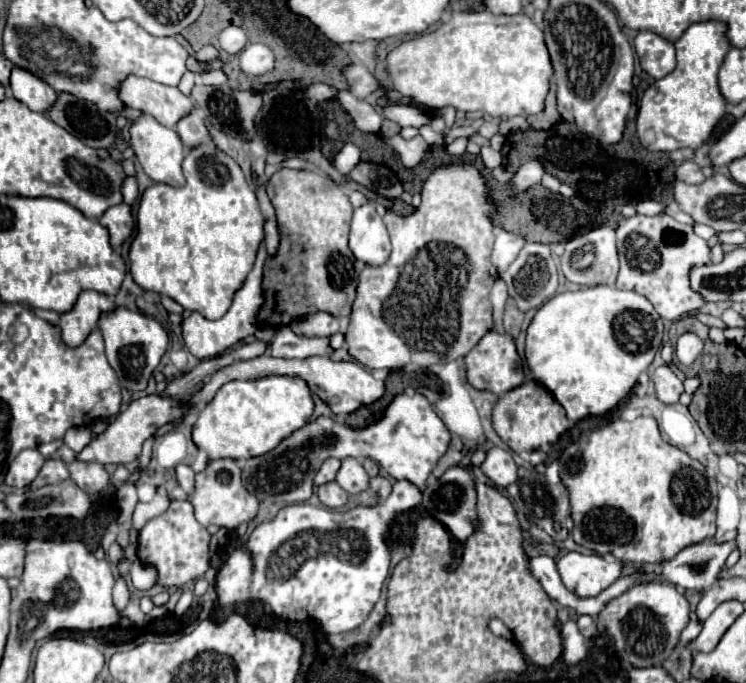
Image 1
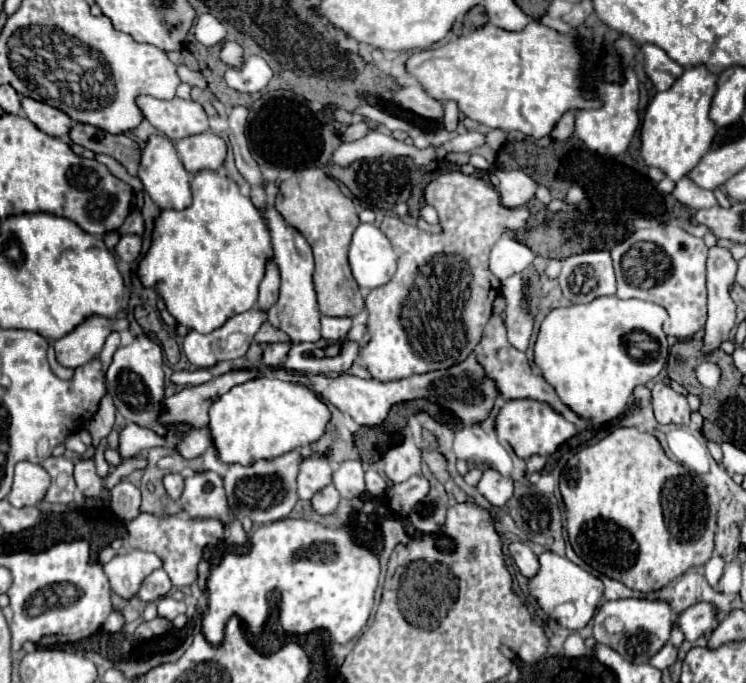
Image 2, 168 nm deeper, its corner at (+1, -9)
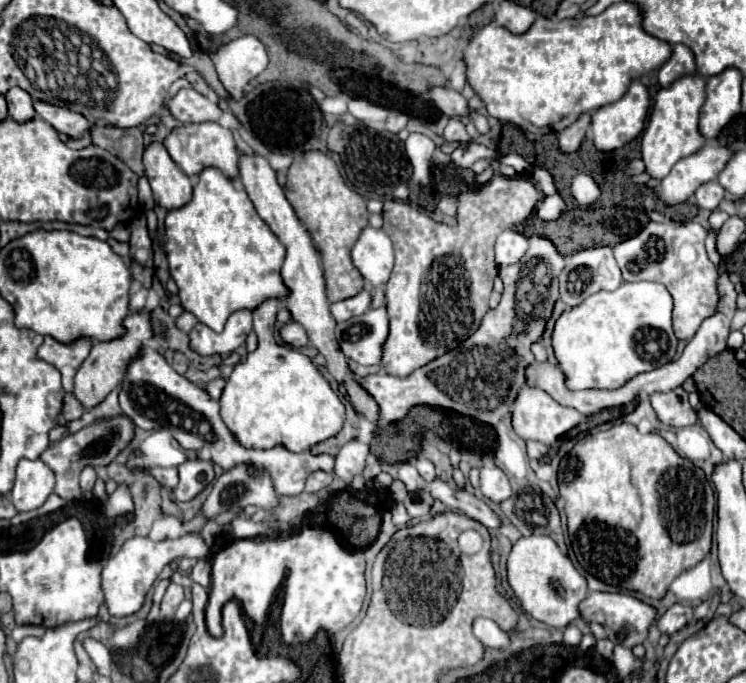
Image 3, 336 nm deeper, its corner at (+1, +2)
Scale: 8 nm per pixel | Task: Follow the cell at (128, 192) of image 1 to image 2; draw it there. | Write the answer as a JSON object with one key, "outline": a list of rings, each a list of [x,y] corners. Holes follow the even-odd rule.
{"outline":[[[130,212],[130,214],[128,214],[128,218],[124,220],[124,224],[120,226],[120,230],[118,230],[118,232],[122,235],[128,233],[142,235],[144,229],[144,220],[142,220],[140,212]]]}

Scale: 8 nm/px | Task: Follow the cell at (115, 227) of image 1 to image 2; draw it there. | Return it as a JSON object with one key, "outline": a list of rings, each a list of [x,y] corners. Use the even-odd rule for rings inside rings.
{"outline":[[[136,234],[120,236],[118,244],[114,246],[114,252],[122,262],[134,262],[140,256],[140,250],[142,250],[142,238]]]}

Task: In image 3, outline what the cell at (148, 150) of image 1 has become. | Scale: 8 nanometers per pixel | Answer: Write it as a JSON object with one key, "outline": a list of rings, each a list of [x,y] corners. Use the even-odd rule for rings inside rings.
{"outline":[[[152,143],[144,151],[146,177],[154,191],[154,201],[166,211],[180,209],[192,199],[192,181],[170,161],[162,143]]]}

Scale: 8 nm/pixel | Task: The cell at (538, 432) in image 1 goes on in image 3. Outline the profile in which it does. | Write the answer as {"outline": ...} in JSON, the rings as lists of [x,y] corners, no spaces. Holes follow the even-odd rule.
{"outline":[[[524,385],[520,389],[520,393],[518,393],[516,401],[514,401],[514,411],[512,411],[514,431],[522,439],[534,439],[534,441],[540,441],[544,445],[552,445],[560,435],[564,435],[566,431],[576,427],[582,419],[584,419],[582,413],[578,413],[572,407],[560,405],[546,391],[542,391],[540,387],[534,387],[534,385]]]}

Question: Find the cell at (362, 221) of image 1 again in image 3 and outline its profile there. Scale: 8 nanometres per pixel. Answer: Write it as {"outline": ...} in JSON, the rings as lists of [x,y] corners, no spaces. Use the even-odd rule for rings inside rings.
{"outline":[[[368,225],[352,247],[352,261],[370,285],[384,285],[394,267],[394,249],[390,237],[386,237],[382,229]]]}

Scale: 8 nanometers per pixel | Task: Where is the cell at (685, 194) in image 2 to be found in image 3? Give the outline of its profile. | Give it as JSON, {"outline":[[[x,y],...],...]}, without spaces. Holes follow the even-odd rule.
{"outline":[[[710,181],[706,185],[700,185],[698,191],[696,191],[696,201],[702,209],[708,209],[708,211],[714,211],[718,209],[720,201],[724,199],[726,191],[722,189],[722,185],[718,185],[718,181]]]}

